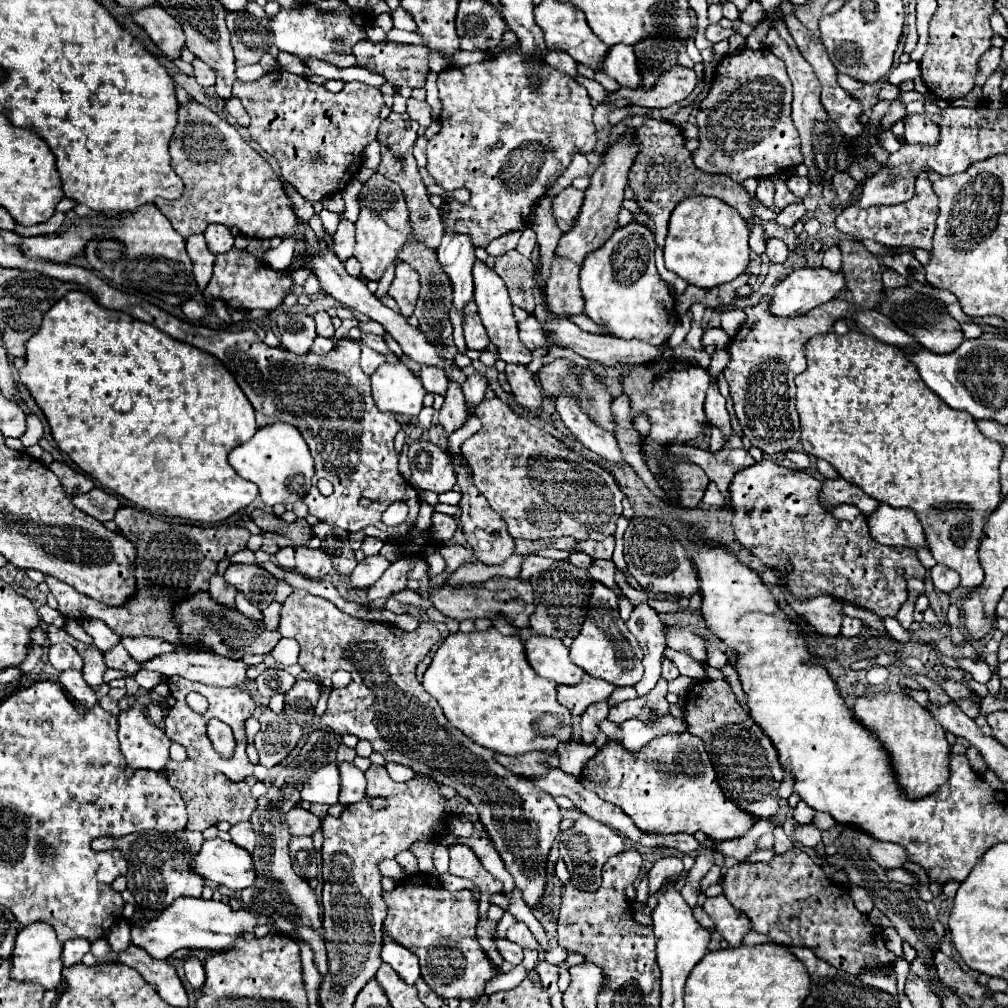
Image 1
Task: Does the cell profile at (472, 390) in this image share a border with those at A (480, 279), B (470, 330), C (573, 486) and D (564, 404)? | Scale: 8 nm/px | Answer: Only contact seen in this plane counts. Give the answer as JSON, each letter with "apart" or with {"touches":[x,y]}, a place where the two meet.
{"A":"apart","B":"apart","C":{"touches":[477,405]},"D":"apart"}

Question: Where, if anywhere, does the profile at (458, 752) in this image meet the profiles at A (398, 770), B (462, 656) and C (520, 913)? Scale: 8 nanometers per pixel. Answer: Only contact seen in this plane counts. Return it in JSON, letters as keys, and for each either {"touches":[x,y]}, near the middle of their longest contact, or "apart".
{"A":{"touches":[403,764]},"B":{"touches":[451,723]},"C":{"touches":[523,899]}}

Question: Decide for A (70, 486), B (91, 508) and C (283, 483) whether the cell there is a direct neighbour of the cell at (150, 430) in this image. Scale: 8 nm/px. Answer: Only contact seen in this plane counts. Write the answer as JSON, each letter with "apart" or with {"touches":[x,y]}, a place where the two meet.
{"A":{"touches":[88,476]},"B":{"touches":[107,489]},"C":{"touches":[235,470]}}

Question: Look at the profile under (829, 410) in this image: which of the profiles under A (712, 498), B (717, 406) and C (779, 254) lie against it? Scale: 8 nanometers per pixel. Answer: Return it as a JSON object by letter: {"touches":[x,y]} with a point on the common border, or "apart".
{"A":"apart","B":"apart","C":"apart"}

